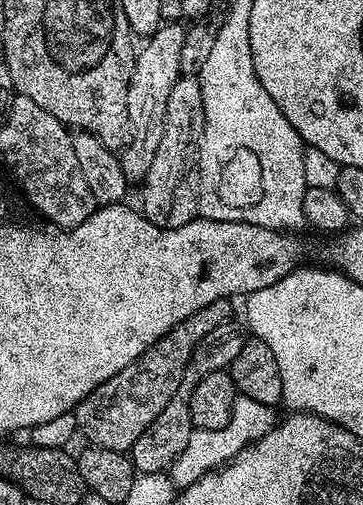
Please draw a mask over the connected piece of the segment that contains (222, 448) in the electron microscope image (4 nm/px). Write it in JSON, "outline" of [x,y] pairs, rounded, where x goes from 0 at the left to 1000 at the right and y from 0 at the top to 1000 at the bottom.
{"outline":[[[656,784],[647,792],[647,808],[636,816],[636,832],[614,840],[601,851],[534,850],[526,871],[515,871],[515,887],[493,895],[493,903],[477,913],[460,937],[479,964],[507,966],[537,958],[565,939],[587,931],[606,931],[642,909],[650,899],[669,895],[683,883],[713,873],[736,855],[747,855],[769,834],[766,814],[736,800],[713,800],[713,792],[667,788]]]}

